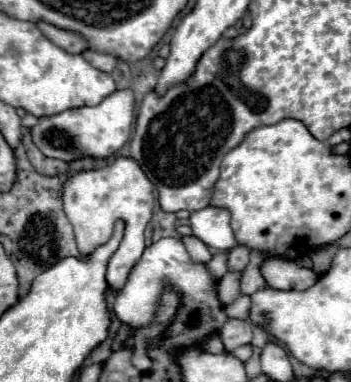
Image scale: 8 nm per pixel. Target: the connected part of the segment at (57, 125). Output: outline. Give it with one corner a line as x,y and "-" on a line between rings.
125,89
125,91
111,93
95,107
75,107
59,115
41,117
39,123
31,127
33,143
41,149
43,155
61,161
73,161
87,155
105,159
115,151
119,151
129,139
129,131
133,123
133,101
135,101
133,93

